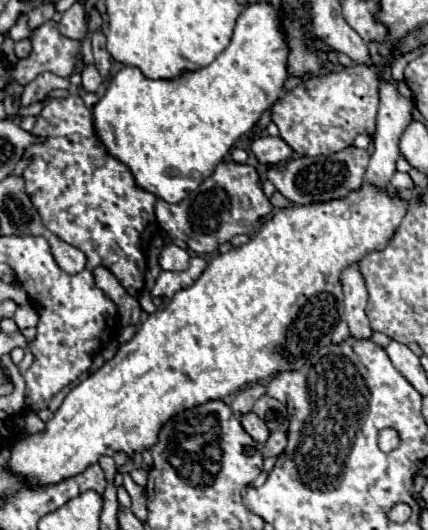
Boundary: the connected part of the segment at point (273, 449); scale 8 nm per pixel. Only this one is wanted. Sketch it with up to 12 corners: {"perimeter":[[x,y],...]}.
{"perimeter":[[277,430],[261,448],[263,456],[279,456],[287,446],[287,432]]}

